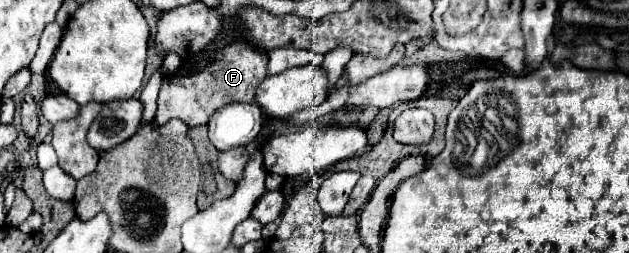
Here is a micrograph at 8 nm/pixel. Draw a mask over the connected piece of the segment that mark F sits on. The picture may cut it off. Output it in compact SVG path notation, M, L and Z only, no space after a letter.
M234 43L230 47L220 49L216 53L216 61L198 75L164 77L158 95L158 111L152 125L160 127L170 119L182 119L190 127L196 127L196 125L206 125L214 109L220 109L230 101L258 105L256 89L266 79L266 65L268 65L268 55L262 49L250 43Z

